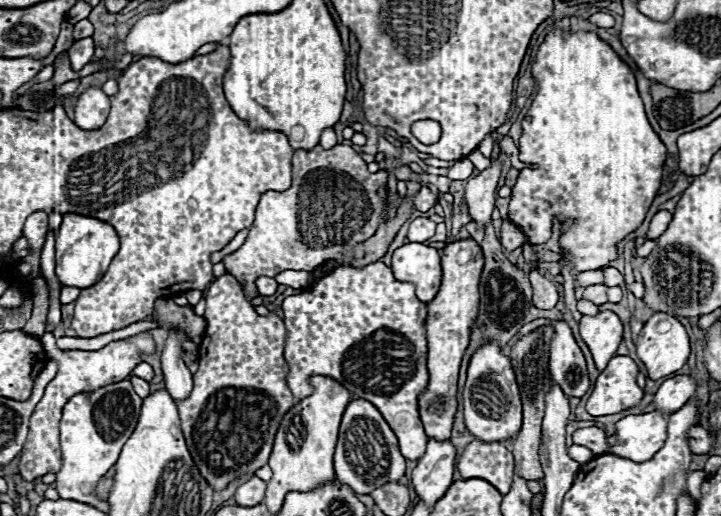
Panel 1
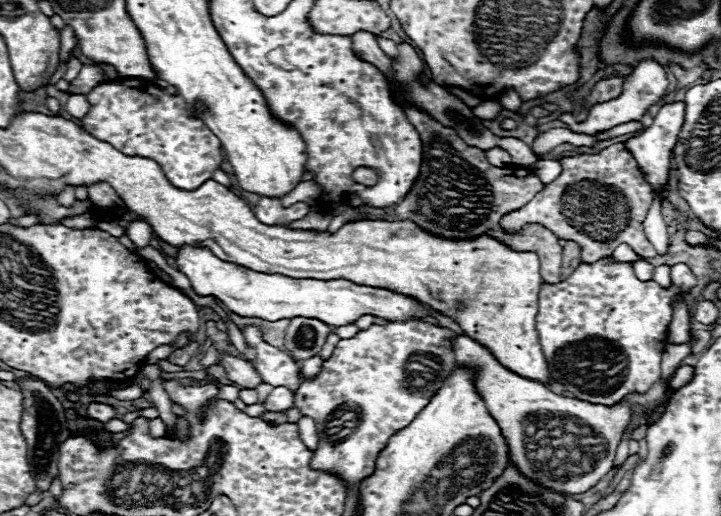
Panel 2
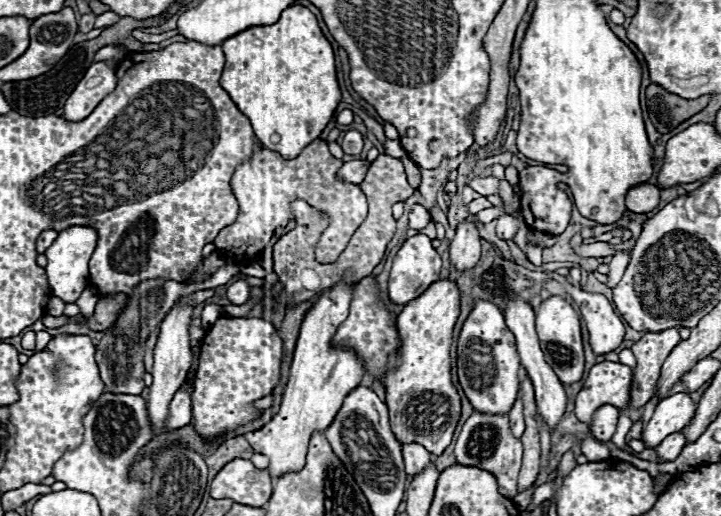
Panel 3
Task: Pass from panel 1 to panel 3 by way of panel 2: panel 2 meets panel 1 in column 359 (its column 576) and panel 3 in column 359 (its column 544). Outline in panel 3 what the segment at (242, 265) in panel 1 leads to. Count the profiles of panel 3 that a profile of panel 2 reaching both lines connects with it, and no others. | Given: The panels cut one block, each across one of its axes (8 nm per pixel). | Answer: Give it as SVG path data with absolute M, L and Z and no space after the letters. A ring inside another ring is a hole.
M320 138L308 144L294 160L284 160L276 152L262 148L250 162L240 164L232 176L232 190L240 202L240 212L236 222L216 236L216 248L230 252L232 260L238 264L252 262L270 242L266 240L266 232L274 232L276 228L280 228L282 216L290 216L290 202L296 198L304 198L312 208L322 210L330 216L330 224L322 232L316 246L316 260L322 264L334 262L346 248L352 234L360 228L362 220L366 220L368 212L366 196L358 188L358 184L338 178L338 170L342 168L342 164L344 160L334 158L328 152L326 140Z

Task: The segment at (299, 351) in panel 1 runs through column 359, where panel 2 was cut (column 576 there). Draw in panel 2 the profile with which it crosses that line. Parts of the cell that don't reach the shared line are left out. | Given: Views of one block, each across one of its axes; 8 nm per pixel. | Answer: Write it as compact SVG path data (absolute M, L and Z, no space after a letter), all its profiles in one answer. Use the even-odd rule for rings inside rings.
M608 258L580 264L564 282L542 284L536 330L548 368L558 384L574 398L592 404L616 404L626 394L644 394L660 378L660 356L666 346L668 324L674 314L674 296L685 297L696 286L696 276L686 264L671 267L671 286L662 288L656 282L640 282L626 262L610 262Z

